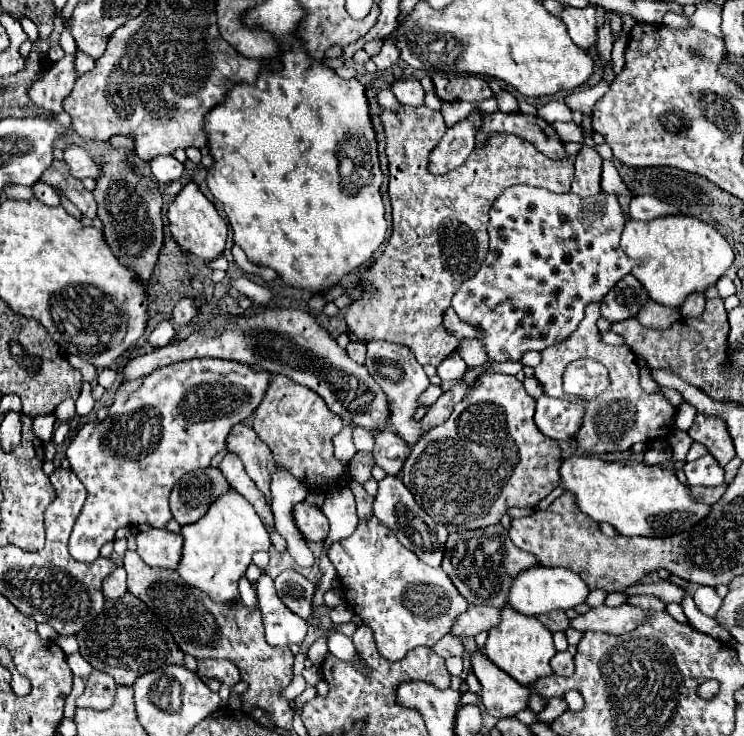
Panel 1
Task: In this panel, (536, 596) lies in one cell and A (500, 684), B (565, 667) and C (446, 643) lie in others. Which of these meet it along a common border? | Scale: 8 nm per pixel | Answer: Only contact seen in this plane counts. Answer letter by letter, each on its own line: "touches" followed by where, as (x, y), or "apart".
A: apart
B: apart
C: apart

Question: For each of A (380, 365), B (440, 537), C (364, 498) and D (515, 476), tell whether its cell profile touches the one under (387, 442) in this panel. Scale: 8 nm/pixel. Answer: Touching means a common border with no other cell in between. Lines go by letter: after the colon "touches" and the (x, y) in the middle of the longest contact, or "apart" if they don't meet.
A: touches (400, 436)
B: touches (394, 476)
C: apart
D: touches (404, 462)

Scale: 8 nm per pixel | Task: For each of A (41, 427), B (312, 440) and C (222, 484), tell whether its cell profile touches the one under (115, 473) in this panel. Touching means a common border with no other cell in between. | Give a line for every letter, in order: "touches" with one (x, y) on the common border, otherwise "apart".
A: apart
B: touches (263, 394)
C: touches (176, 483)

